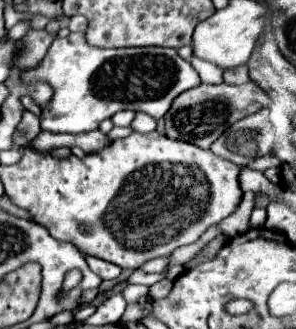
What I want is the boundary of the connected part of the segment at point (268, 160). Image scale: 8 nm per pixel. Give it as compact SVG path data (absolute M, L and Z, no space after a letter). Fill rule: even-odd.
M262 156L262 158L254 160L254 162L250 162L248 168L250 168L250 170L264 172L264 170L268 170L268 168L272 168L272 166L280 166L280 160L274 158L274 156Z

